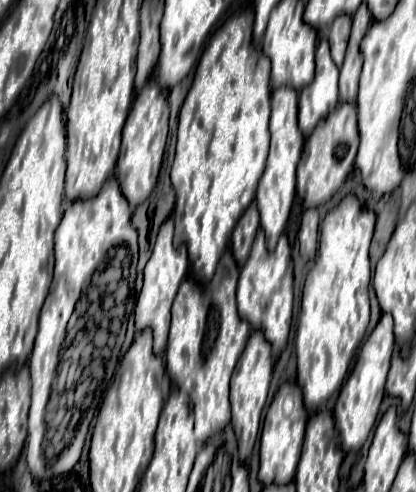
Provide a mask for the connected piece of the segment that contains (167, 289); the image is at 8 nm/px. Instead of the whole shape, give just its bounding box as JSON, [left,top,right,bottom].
[134,217,188,353]

